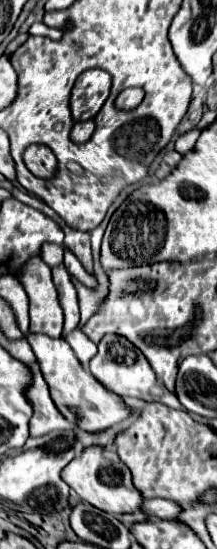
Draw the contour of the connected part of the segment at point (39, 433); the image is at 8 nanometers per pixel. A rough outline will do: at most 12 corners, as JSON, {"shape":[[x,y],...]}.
{"shape":[[39,363],[33,373],[29,401],[31,437],[71,429],[49,397]]}

